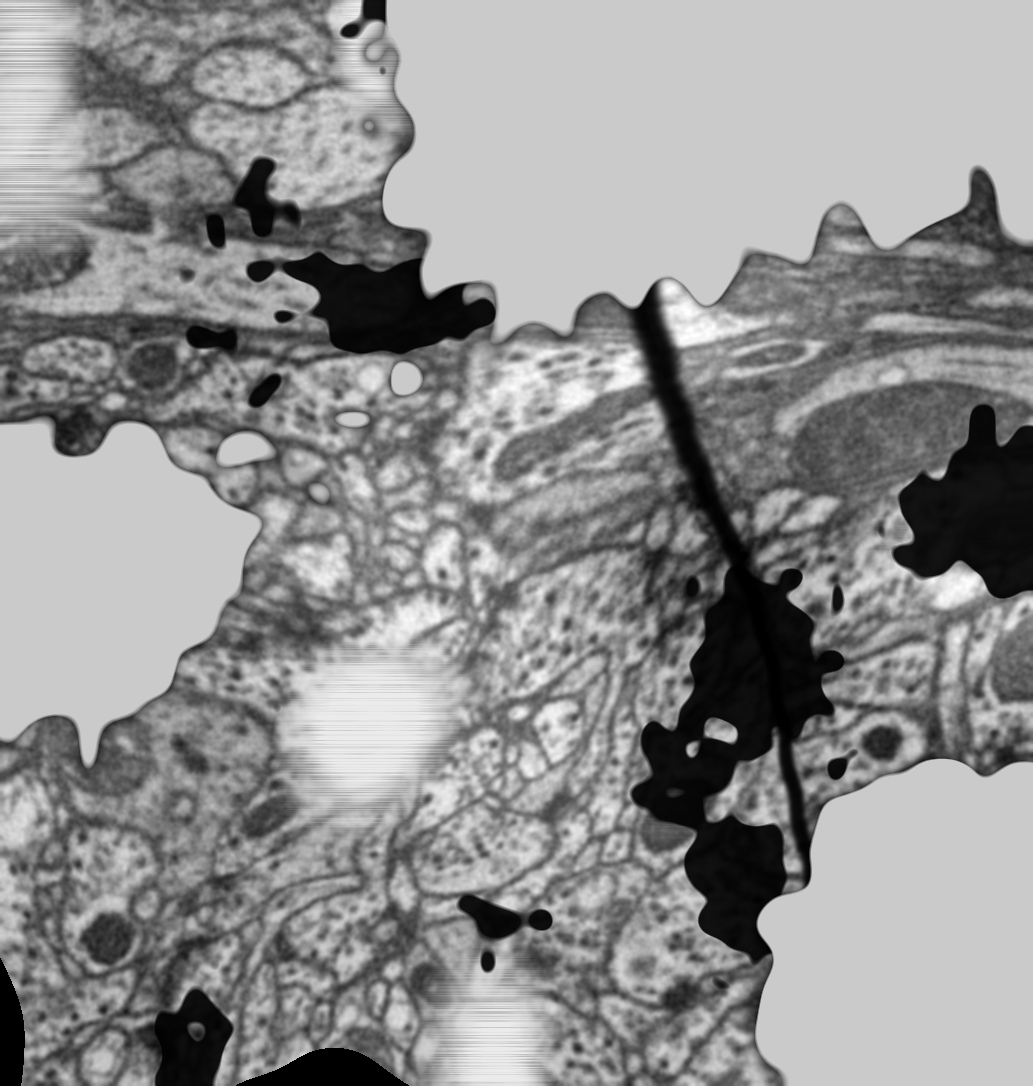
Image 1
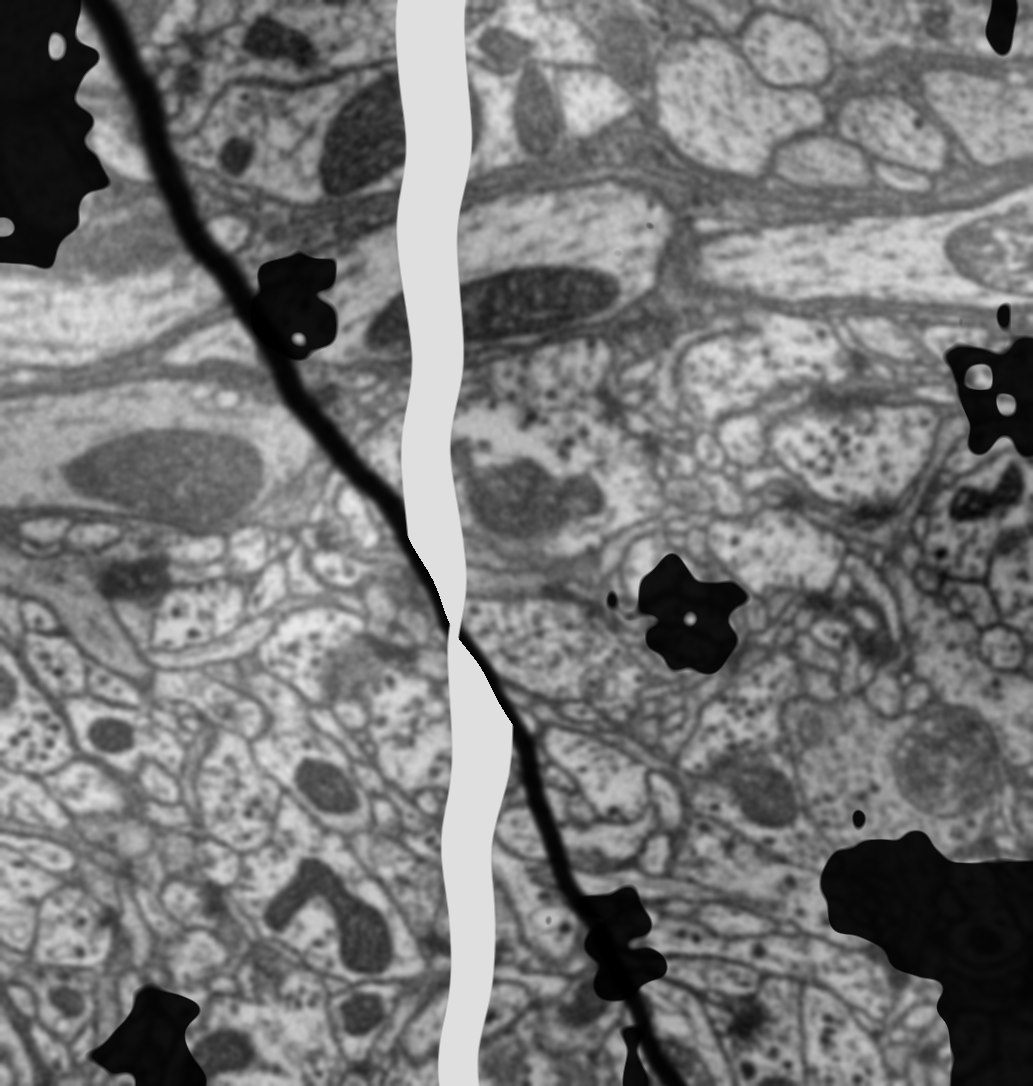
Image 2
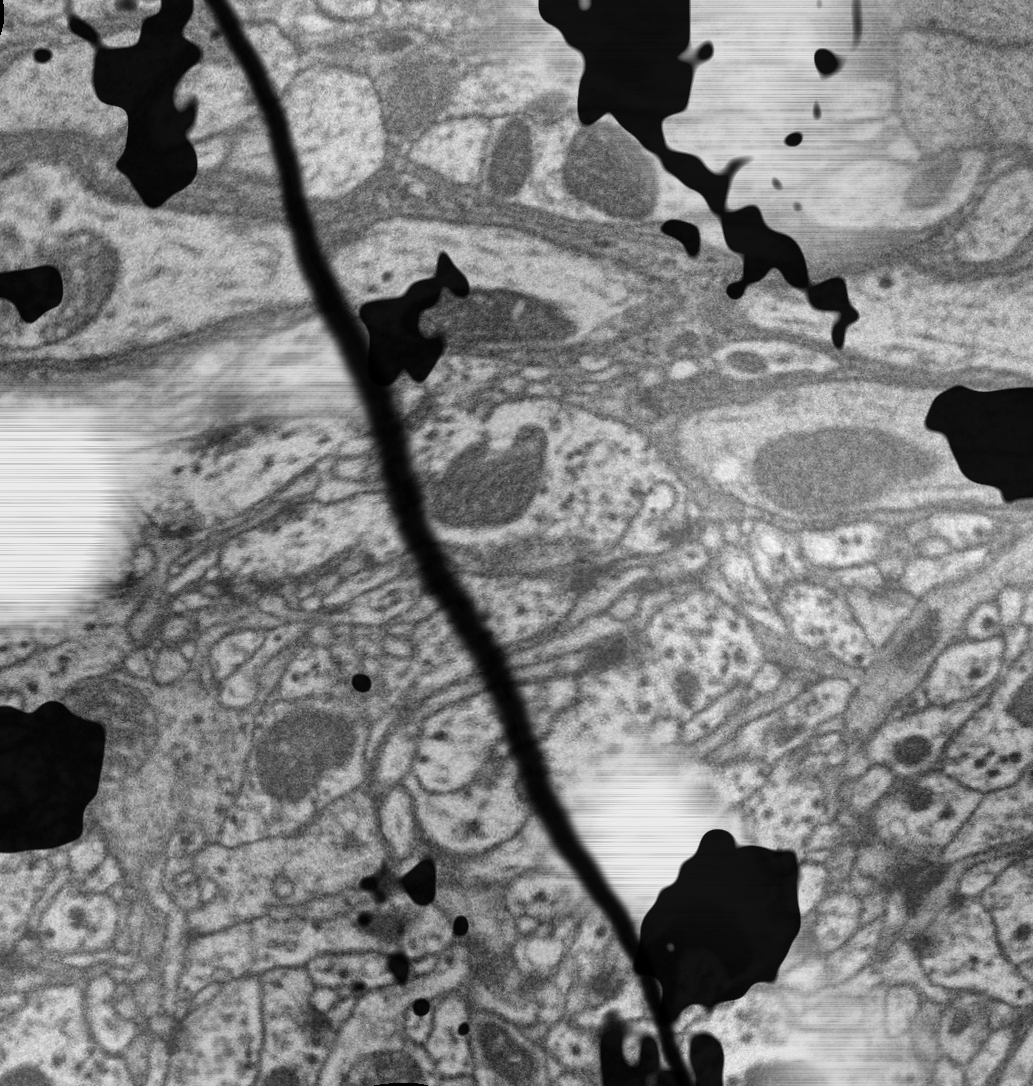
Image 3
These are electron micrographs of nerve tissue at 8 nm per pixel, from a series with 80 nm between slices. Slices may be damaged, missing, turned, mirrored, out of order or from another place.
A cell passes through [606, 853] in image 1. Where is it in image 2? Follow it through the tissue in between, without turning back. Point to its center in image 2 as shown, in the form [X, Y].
[385, 815]

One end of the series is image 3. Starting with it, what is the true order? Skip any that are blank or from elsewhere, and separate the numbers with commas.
3, 2, 1

